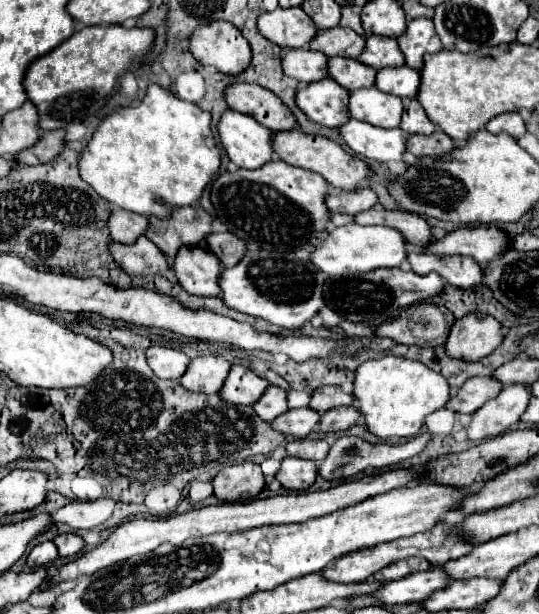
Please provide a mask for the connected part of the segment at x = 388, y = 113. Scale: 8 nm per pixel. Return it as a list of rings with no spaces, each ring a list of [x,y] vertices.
[[[376,86],[350,92],[350,114],[356,120],[380,128],[398,128],[404,106],[398,96],[384,94]]]

